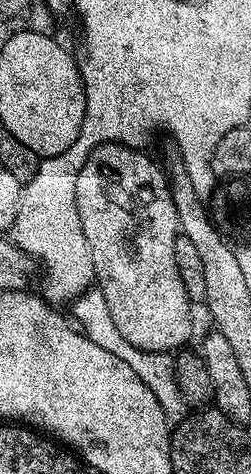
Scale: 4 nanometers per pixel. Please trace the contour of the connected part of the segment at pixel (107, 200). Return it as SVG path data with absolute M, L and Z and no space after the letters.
M104 143L97 147L89 155L87 165L79 173L79 181L75 185L75 197L79 205L79 219L83 221L83 237L87 237L89 255L93 259L93 269L95 272L95 283L107 297L107 306L111 309L111 317L115 320L115 325L119 328L119 333L144 351L164 351L166 353L176 352L184 348L185 343L193 335L193 311L191 300L187 297L187 289L183 289L183 281L179 281L179 265L175 265L175 241L179 234L177 226L177 214L175 213L175 201L173 200L173 189L169 185L166 172L149 155L144 155L141 151L136 151L136 146L124 143Z

